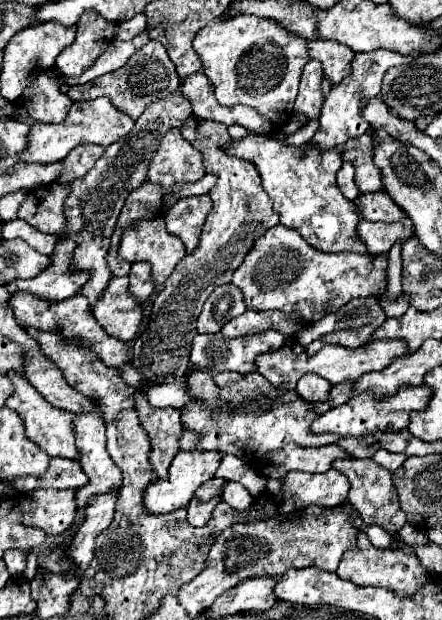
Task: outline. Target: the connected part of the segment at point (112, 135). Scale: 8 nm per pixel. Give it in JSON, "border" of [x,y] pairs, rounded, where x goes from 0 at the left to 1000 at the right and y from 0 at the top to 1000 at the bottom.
{"border":[[[219,156],[210,163],[165,166],[165,173],[161,173],[161,179],[156,179],[156,185],[143,198],[106,202],[106,198],[84,198],[79,195],[70,202],[66,237],[48,250],[48,260],[57,260],[57,263],[124,263],[133,256],[147,256],[165,237],[192,234],[192,231],[215,231],[215,234],[247,237],[251,231],[283,221],[296,211],[301,198],[305,195],[287,182],[269,179],[251,166],[251,160],[242,160],[242,156]]]}

